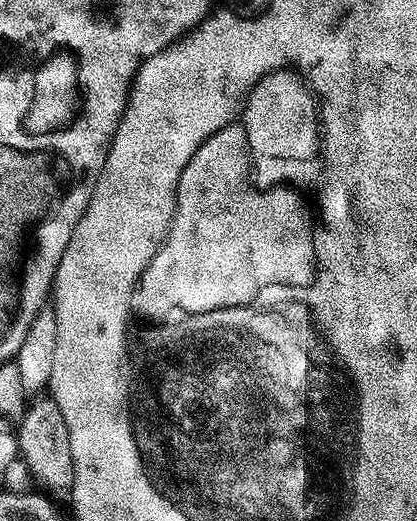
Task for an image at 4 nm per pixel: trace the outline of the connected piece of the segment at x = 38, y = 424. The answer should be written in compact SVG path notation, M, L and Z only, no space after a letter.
M41 396L35 401L30 403L17 424L19 457L23 459L25 468L29 468L32 483L52 502L63 504L73 492L73 448L69 428L65 428L65 416L61 416L61 408L57 408L51 397Z

